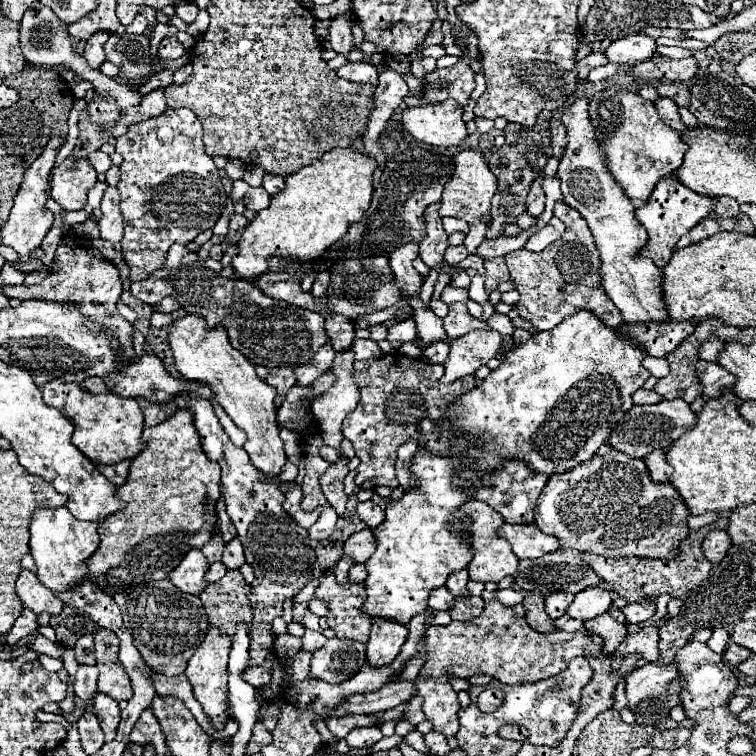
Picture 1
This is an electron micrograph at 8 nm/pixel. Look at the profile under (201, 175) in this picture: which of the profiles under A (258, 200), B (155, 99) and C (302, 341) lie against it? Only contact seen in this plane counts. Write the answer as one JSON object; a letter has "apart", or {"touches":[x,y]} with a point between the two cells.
{"A":"apart","B":{"touches":[142,121]},"C":{"touches":[162,261]}}

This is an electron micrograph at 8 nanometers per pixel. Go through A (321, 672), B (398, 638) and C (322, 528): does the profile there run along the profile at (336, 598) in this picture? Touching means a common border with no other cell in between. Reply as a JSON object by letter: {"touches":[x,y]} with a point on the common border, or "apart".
{"A":{"touches":[350,639]},"B":{"touches":[369,630]},"C":"apart"}

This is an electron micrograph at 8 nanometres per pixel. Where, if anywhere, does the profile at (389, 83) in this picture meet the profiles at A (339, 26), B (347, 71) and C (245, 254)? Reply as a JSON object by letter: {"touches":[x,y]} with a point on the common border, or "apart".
{"A":"apart","B":{"touches":[377,79]},"C":{"touches":[371,157]}}

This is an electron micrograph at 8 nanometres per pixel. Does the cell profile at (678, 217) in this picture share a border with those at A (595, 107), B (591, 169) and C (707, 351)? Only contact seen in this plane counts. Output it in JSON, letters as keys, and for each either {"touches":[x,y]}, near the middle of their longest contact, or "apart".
{"A":{"touches":[654,187]},"B":{"touches":[646,241]},"C":"apart"}

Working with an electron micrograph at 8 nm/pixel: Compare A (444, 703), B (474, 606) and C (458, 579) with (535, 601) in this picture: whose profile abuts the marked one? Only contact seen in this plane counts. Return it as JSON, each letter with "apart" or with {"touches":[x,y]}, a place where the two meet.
{"A":{"touches":[537,630]},"B":"apart","C":"apart"}

